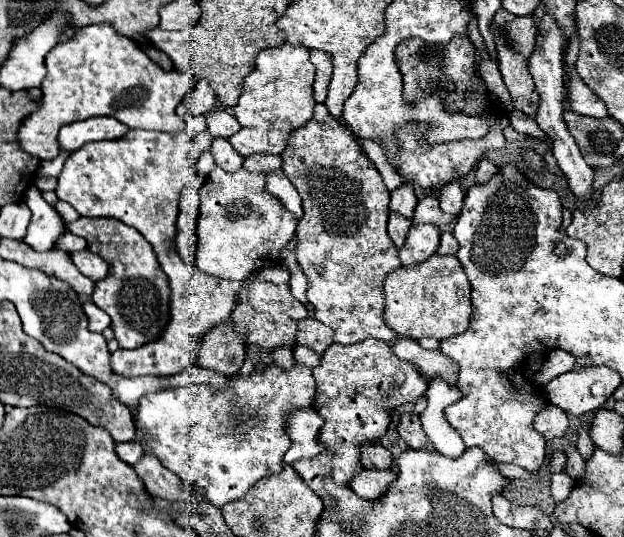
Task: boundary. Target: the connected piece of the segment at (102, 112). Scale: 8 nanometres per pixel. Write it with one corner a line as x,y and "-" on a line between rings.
102,22
102,24
90,24
84,26
80,30
76,30
76,34
66,40
64,44
58,44
50,50
50,54
46,56
46,68
48,74
42,82
42,106
40,110
36,110
34,114
30,114
20,130
18,130
18,142
20,146
40,158
40,160
52,160
58,156
58,146
56,146
56,132
70,122
78,122
78,120
86,120
92,116
112,116
116,120
120,120
122,124
126,124
128,128
142,128
142,130
158,130
158,132
180,132
184,130
184,120
180,120
176,116
176,106
184,100
184,96
194,88
194,76
188,72
180,72
180,70
162,70
158,68
140,48
134,40
130,40
128,36
118,34
112,24

